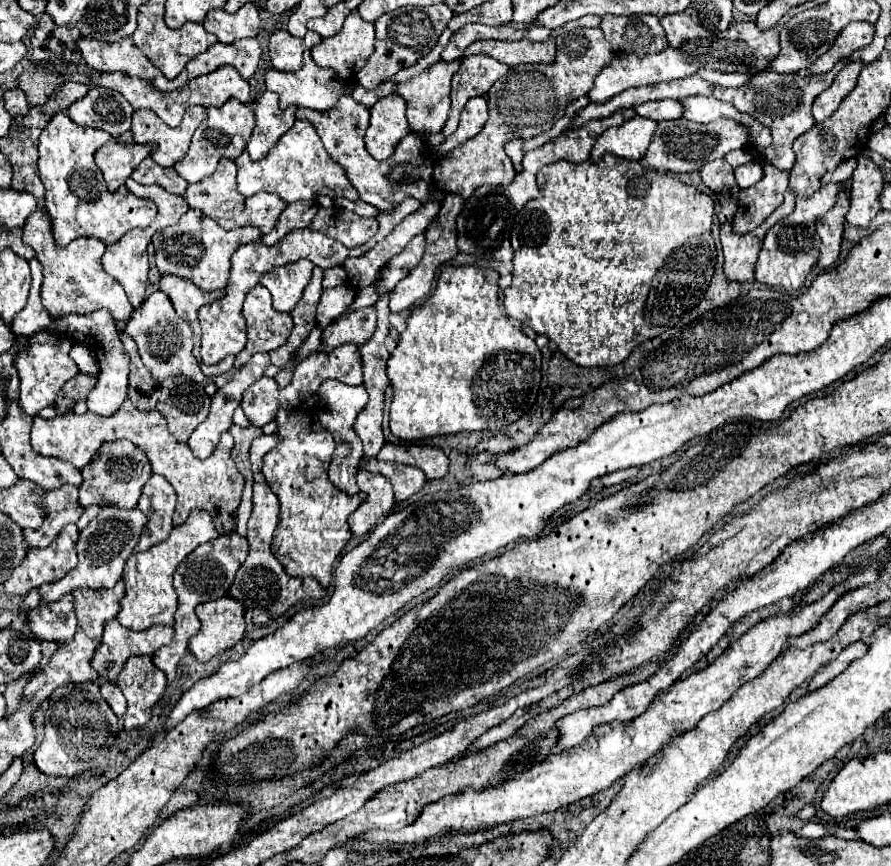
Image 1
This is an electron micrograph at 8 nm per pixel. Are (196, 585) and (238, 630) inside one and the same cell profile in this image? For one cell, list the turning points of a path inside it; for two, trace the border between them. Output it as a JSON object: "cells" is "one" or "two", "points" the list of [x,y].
{"cells":"two","points":[[188,651],[189,640],[199,634],[201,629],[201,621],[195,612],[196,607],[206,601],[228,597]]}

